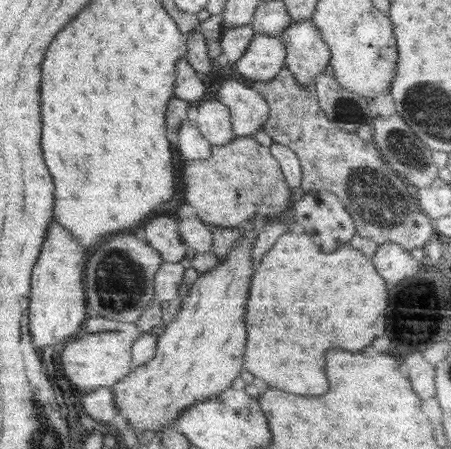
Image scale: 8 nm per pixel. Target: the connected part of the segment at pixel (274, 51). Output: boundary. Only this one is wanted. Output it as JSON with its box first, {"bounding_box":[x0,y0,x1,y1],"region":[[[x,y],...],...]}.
{"bounding_box":[237,32,289,82],"region":[[[258,32],[246,56],[237,64],[238,71],[254,82],[272,82],[286,69],[288,58],[289,49],[281,37]]]}

